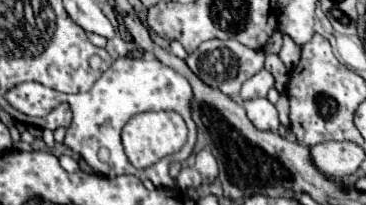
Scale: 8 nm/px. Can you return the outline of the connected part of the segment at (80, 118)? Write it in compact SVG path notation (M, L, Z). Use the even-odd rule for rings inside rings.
M119 57L95 81L95 85L89 91L67 95L67 103L71 107L73 119L71 119L69 127L67 127L67 135L65 135L63 143L73 153L81 155L85 159L85 163L97 175L105 175L105 177L135 175L139 179L151 179L157 189L161 189L161 187L177 189L177 181L169 175L169 163L171 161L185 161L189 157L189 153L193 151L193 147L195 147L197 129L195 129L195 123L191 119L191 107L189 107L191 99L193 99L193 91L191 91L191 85L187 83L187 79L181 77L171 67L163 65L159 59L155 59L155 57L141 57L141 59ZM163 109L173 109L185 119L185 123L189 127L189 141L185 143L185 147L179 153L157 161L153 167L135 169L129 163L127 155L123 153L121 127L137 113L163 111Z

